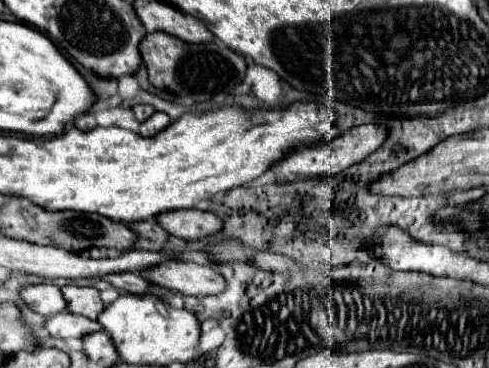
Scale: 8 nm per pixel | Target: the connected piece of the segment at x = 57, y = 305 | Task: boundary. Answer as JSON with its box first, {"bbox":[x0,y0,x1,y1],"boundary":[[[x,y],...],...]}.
{"bbox":[20,284,66,316],"boundary":[[[30,284],[20,288],[20,298],[32,312],[42,316],[52,316],[66,310],[66,300],[58,286],[54,284]]]}

